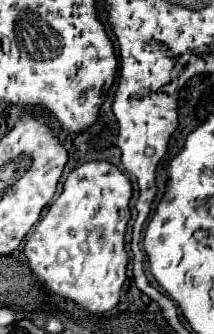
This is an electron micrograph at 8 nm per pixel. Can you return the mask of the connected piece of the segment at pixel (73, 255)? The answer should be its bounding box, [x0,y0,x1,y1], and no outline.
[24,161,132,313]

